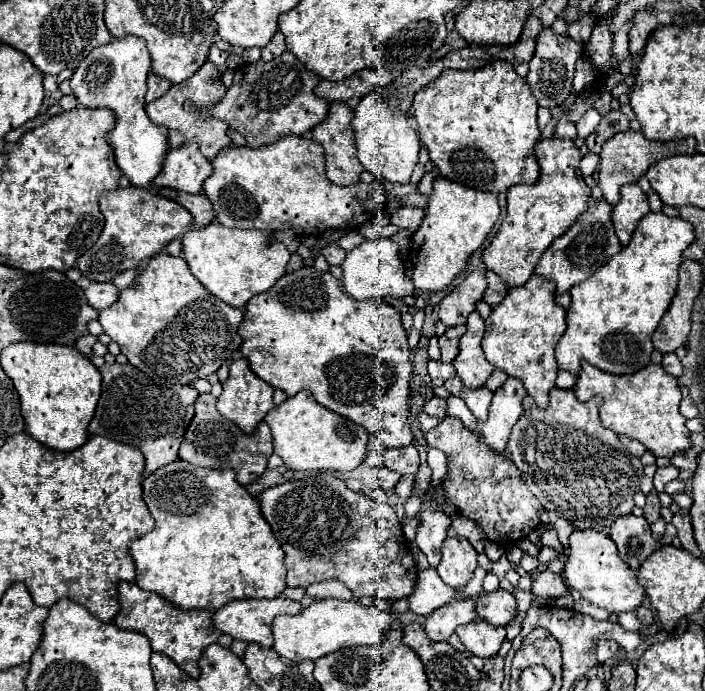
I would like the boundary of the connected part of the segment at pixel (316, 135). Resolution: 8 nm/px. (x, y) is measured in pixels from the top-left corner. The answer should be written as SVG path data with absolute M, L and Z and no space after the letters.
M332 102L328 116L312 128L312 138L324 148L326 156L326 176L338 186L350 186L356 184L364 172L364 166L356 158L356 148L354 148L354 132L352 132L352 108L346 102Z

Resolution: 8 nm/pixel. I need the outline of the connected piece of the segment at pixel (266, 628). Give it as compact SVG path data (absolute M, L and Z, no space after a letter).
M284 596L274 600L234 600L214 614L214 624L234 640L272 646L272 622L280 614L300 614L300 602Z

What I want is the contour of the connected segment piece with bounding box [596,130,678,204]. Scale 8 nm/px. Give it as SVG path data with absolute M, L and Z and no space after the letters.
M628 130L624 134L612 136L604 144L604 148L600 152L600 164L598 164L598 170L596 170L598 186L604 192L606 202L608 204L616 204L618 198L620 198L620 186L638 182L638 178L646 174L646 170L648 170L648 166L652 162L658 162L658 160L662 160L666 156L676 156L676 154L678 154L676 142L654 142L654 140L646 140L642 136L642 132Z

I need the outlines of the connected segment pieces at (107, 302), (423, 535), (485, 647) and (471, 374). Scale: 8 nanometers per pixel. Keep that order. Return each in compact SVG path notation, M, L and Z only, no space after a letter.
M90 282L90 286L84 290L84 298L88 300L88 304L96 310L104 310L110 308L116 298L118 298L118 290L110 284L110 282Z
M422 506L422 510L418 512L418 518L422 522L416 532L416 546L426 554L428 564L432 568L436 568L440 562L440 548L442 548L446 530L450 528L452 520L444 512L432 510L426 506Z
M474 620L470 624L464 624L456 628L456 634L460 642L466 646L466 650L480 658L496 656L502 640L506 638L504 626L494 626L486 620Z
M472 312L468 316L466 328L468 330L460 338L460 350L452 366L456 368L456 376L462 380L466 388L480 388L494 368L486 362L480 348L480 340L484 336L484 320L478 312Z

